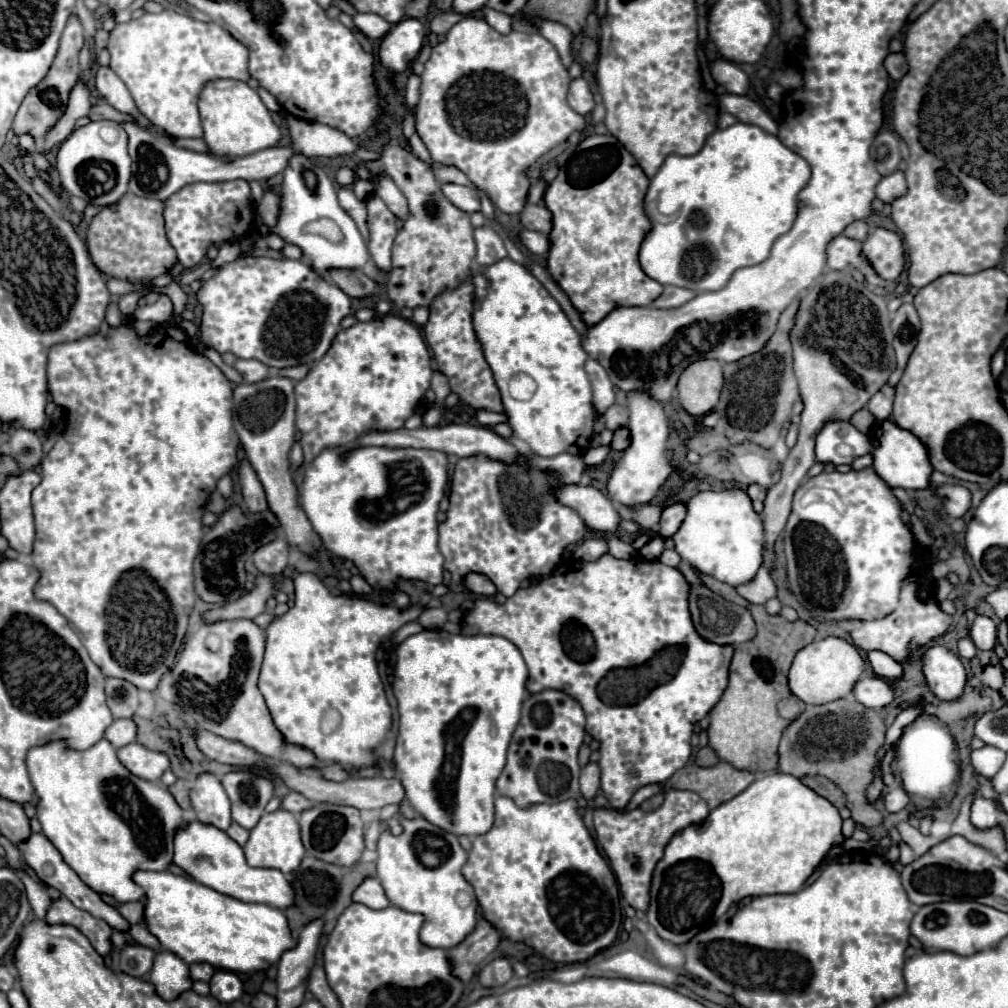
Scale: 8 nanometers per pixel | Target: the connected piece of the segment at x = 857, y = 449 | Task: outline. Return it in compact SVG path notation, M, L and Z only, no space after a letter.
M827 421L815 439L815 461L823 465L851 465L857 457L869 453L869 439L857 431L857 427L849 421Z

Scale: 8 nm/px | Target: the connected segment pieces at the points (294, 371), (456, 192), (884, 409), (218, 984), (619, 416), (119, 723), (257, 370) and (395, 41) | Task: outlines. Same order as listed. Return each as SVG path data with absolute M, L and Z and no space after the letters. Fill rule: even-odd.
M297 365L297 367L291 367L291 369L281 369L281 375L289 377L293 381L301 381L307 373L309 373L309 365Z
M443 183L441 185L443 195L459 209L473 213L479 211L479 193L475 187L467 187L467 185L457 185L457 183Z
M887 383L887 385L883 385L883 389L879 389L879 393L875 393L871 397L867 407L875 415L875 419L883 421L883 419L889 419L889 415L893 411L893 399L895 399L895 387L891 387Z
M225 969L215 971L215 975L209 981L209 989L211 989L211 995L221 1003L237 1001L243 995L243 983L237 977L237 973L225 971Z
M613 405L603 413L603 419L605 419L605 427L611 431L627 427L627 423L629 423L627 407L625 405Z
M115 719L111 723L111 727L107 727L105 731L105 739L111 741L111 745L115 749L129 745L135 741L135 733L137 733L137 725L131 719Z
M237 359L235 369L243 375L245 383L259 383L269 375L269 367L255 359Z
M403 19L381 39L379 63L391 73L405 73L419 55L425 39L425 27L417 19Z

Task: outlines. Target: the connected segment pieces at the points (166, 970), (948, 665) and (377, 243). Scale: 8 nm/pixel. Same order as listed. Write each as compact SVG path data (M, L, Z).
M169 951L155 953L153 967L149 971L149 981L155 987L155 991L167 1001L191 989L193 983L189 977L189 965Z
M943 645L927 647L923 655L923 673L929 689L939 701L957 701L961 699L967 677L965 667L957 655L953 655Z
M371 195L365 203L367 203L367 211L369 211L367 225L371 231L369 253L373 255L373 261L377 263L379 269L389 271L391 269L391 243L397 235L395 215L377 195Z

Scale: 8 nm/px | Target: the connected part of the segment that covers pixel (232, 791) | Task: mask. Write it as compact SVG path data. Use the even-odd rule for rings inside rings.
M229 771L221 777L221 783L231 801L233 821L245 829L255 827L265 811L267 801L273 797L273 781L251 771Z

